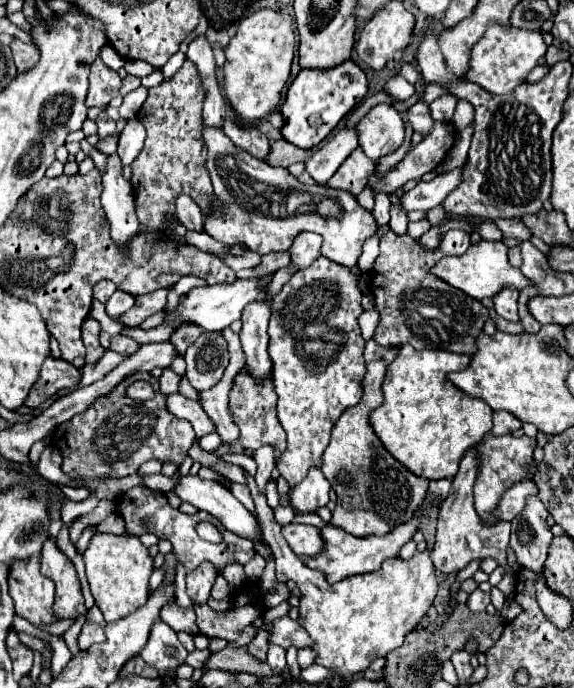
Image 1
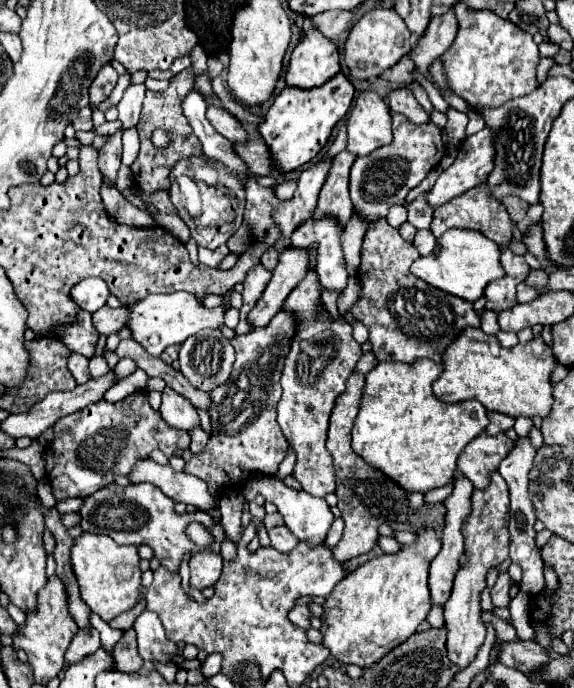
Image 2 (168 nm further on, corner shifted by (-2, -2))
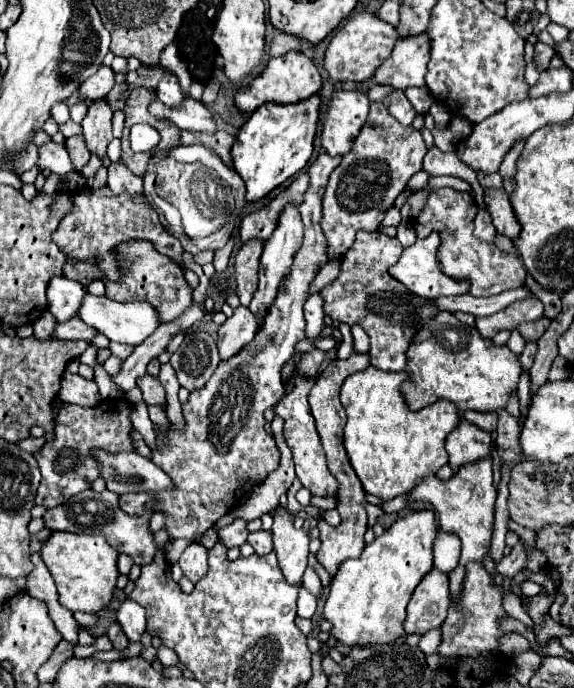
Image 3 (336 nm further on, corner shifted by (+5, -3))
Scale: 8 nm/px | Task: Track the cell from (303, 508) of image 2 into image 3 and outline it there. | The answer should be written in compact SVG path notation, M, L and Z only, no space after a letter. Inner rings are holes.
M277 507L273 513L273 545L281 571L289 583L301 583L303 571L307 569L309 535L303 527L295 527L295 513L287 507Z

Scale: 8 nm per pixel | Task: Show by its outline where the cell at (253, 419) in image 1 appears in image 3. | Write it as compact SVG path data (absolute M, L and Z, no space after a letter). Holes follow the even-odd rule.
M321 153L317 157L317 161L309 167L309 189L303 195L303 203L299 205L301 209L301 217L303 217L303 225L305 225L305 235L303 235L303 243L297 249L297 253L293 255L293 265L289 269L289 275L283 279L283 285L279 289L279 295L275 297L275 301L271 303L265 323L263 327L257 331L255 339L245 345L239 353L235 353L233 357L229 357L227 361L221 361L221 365L217 367L217 373L213 373L213 377L207 381L207 385L203 389L197 389L189 395L189 401L183 405L183 415L187 421L187 427L183 433L177 433L173 429L169 429L169 437L167 443L161 443L161 435L157 435L157 449L153 451L151 461L155 465L159 465L177 485L177 489L173 489L171 493L129 493L123 495L119 499L121 509L125 509L131 515L141 515L143 507L149 499L157 499L159 501L159 511L163 511L167 515L167 531L171 539L187 539L187 541L201 541L203 533L225 513L229 513L255 485L259 485L271 471L275 471L279 467L279 449L277 443L273 439L273 435L269 435L265 431L265 417L263 413L273 407L285 393L283 383L281 383L281 369L283 365L291 359L295 345L305 339L305 311L303 305L309 299L309 287L311 281L315 279L315 275L319 273L319 269L327 263L327 239L325 233L321 229L321 205L323 205L323 193L327 189L329 183L329 175L333 173L333 169L341 163L341 155L331 157L327 153Z

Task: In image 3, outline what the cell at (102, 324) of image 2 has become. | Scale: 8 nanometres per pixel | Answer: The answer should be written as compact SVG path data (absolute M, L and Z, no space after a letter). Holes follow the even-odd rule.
M73 317L65 323L57 323L53 339L63 339L63 341L75 341L75 339L85 339L91 341L97 335L97 329L81 321L81 317Z

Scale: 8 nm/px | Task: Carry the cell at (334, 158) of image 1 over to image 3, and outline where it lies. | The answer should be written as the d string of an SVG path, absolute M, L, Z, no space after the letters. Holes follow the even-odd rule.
M289 203L281 211L277 227L275 227L273 235L265 241L265 247L263 247L263 257L261 257L261 265L259 265L259 289L249 305L249 309L253 309L257 315L265 315L265 309L273 303L273 297L277 297L277 289L279 289L285 273L289 273L293 253L301 245L301 237L303 237L303 221L301 221L301 213L299 213L299 205Z

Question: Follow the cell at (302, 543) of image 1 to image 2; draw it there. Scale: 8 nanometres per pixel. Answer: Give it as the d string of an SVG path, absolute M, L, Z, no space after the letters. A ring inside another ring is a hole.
M278 526L278 528L272 528L268 530L268 536L270 536L270 546L276 548L278 552L290 552L298 546L298 540L292 536L292 532L288 532L286 526Z

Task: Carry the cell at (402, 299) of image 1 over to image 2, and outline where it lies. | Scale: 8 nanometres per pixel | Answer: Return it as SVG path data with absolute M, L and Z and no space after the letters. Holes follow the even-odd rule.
M384 218L382 220L376 220L376 222L370 222L368 224L368 230L366 230L366 236L364 240L368 240L368 246L364 248L362 244L362 262L360 262L360 268L358 268L358 282L362 286L362 292L360 292L360 298L358 302L348 310L356 320L360 320L368 332L370 332L370 344L372 344L372 352L374 356L380 360L380 362L386 362L386 360L392 360L392 362L406 362L406 364L414 364L416 360L420 358L430 358L434 362L440 362L446 346L450 342L456 340L456 336L466 328L466 326L474 326L478 328L480 326L480 318L478 314L474 312L472 304L462 300L462 298L456 298L452 294L446 294L438 288L432 288L428 286L426 282L418 280L416 276L412 276L408 270L410 270L410 264L420 256L418 250L406 242L396 228L392 228Z

